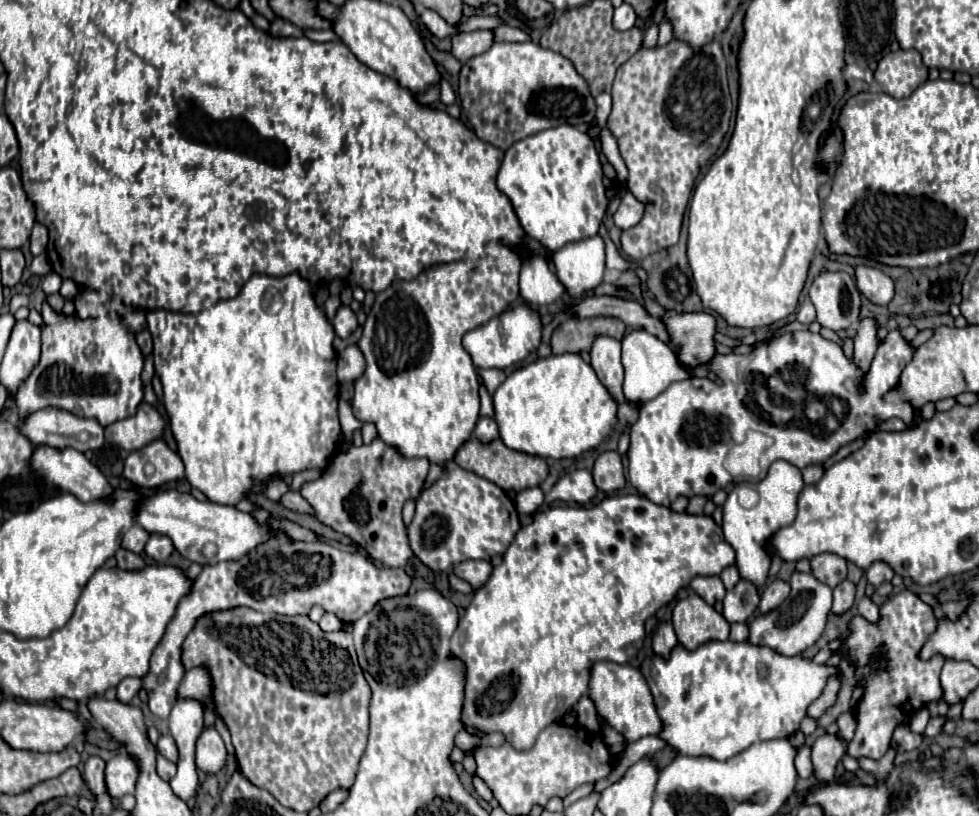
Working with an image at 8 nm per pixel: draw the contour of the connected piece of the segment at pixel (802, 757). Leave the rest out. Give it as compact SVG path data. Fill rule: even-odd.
M802 746L802 748L798 750L796 770L798 770L798 776L800 776L800 778L812 776L812 762L810 762L810 748L808 748L808 746Z

